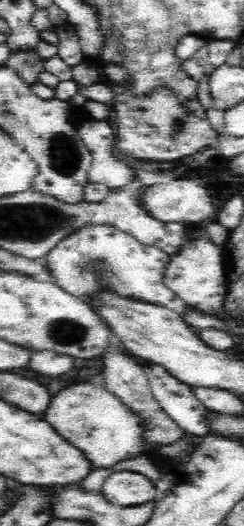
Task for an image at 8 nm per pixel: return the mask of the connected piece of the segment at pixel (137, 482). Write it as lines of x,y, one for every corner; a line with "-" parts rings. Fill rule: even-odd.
136,471
112,473
100,491
105,502
120,507
136,507
155,498
155,485
148,477

